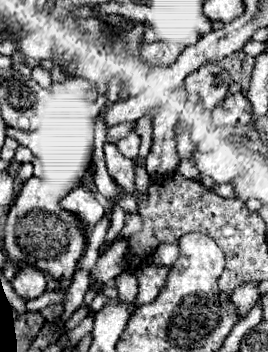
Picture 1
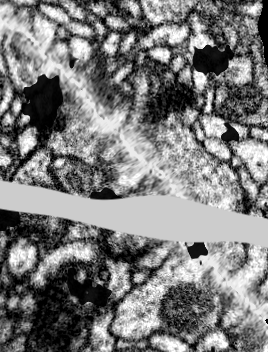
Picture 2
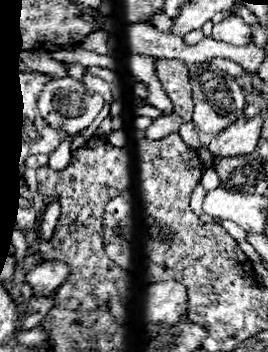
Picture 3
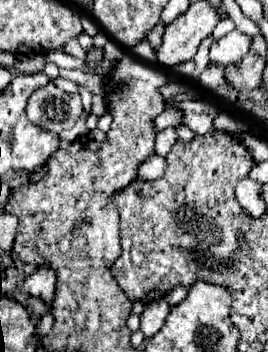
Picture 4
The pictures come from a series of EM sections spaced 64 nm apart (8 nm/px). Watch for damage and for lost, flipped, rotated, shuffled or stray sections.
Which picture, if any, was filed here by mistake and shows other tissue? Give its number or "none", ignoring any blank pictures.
none

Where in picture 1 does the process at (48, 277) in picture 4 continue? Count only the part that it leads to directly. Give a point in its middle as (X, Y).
(29, 284)

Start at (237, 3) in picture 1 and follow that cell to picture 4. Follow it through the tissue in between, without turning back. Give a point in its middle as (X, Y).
(233, 48)

